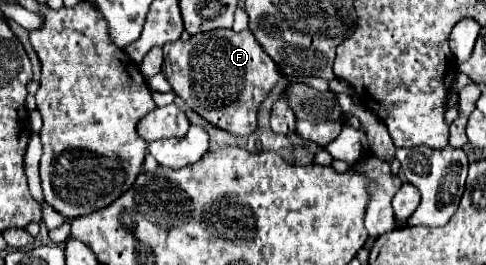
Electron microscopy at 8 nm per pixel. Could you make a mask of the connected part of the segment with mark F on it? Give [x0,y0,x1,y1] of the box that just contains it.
[161,29,279,135]

